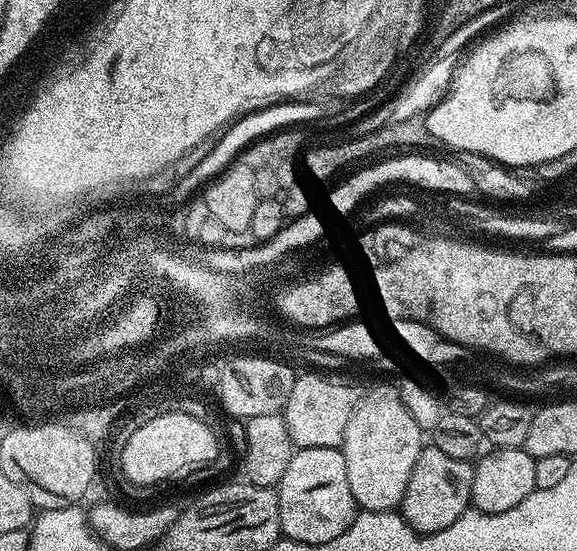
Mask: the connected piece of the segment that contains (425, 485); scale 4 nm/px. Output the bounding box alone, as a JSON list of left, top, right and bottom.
[400,447,474,534]

